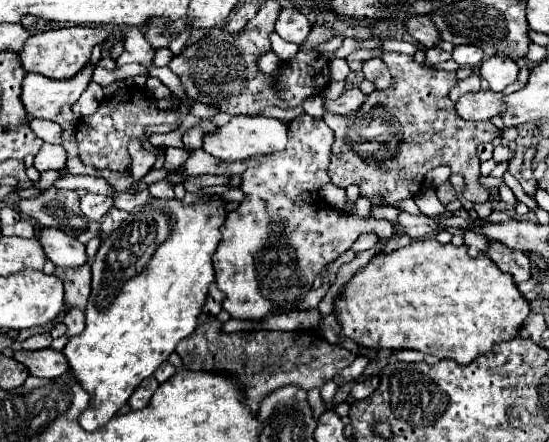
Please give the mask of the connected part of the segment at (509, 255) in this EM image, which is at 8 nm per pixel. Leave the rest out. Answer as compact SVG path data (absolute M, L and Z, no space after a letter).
M489 241L487 257L503 271L513 275L517 283L527 281L531 277L531 259L527 253L519 253L515 249L507 249L505 245L499 245L499 241Z

